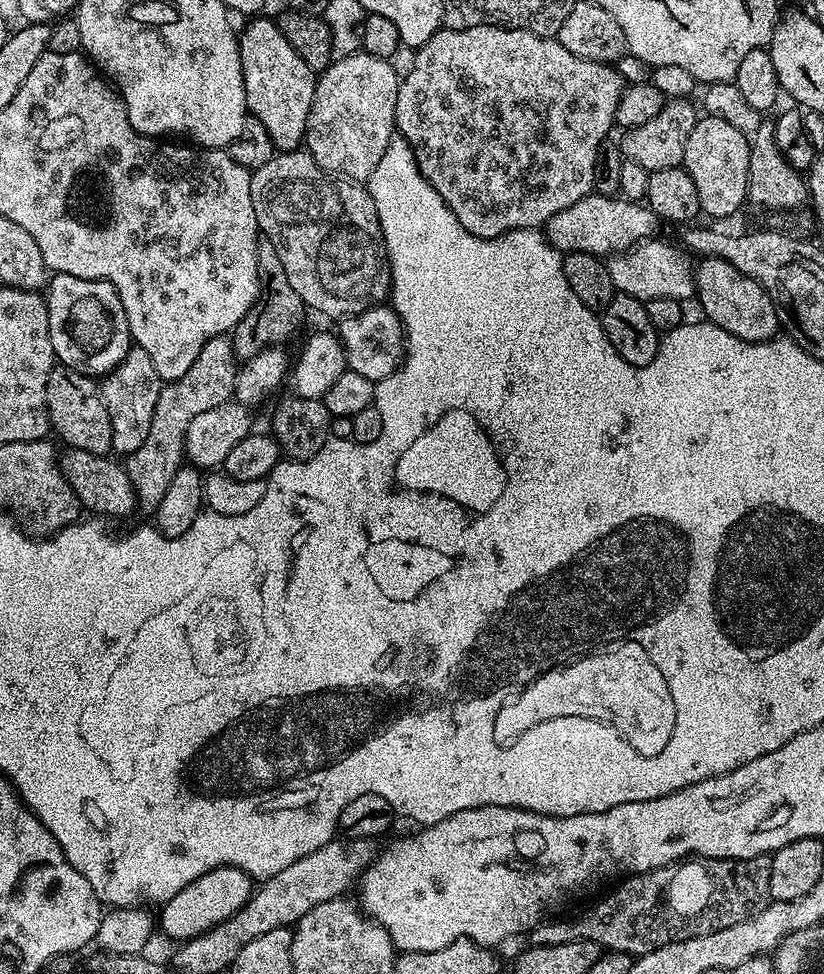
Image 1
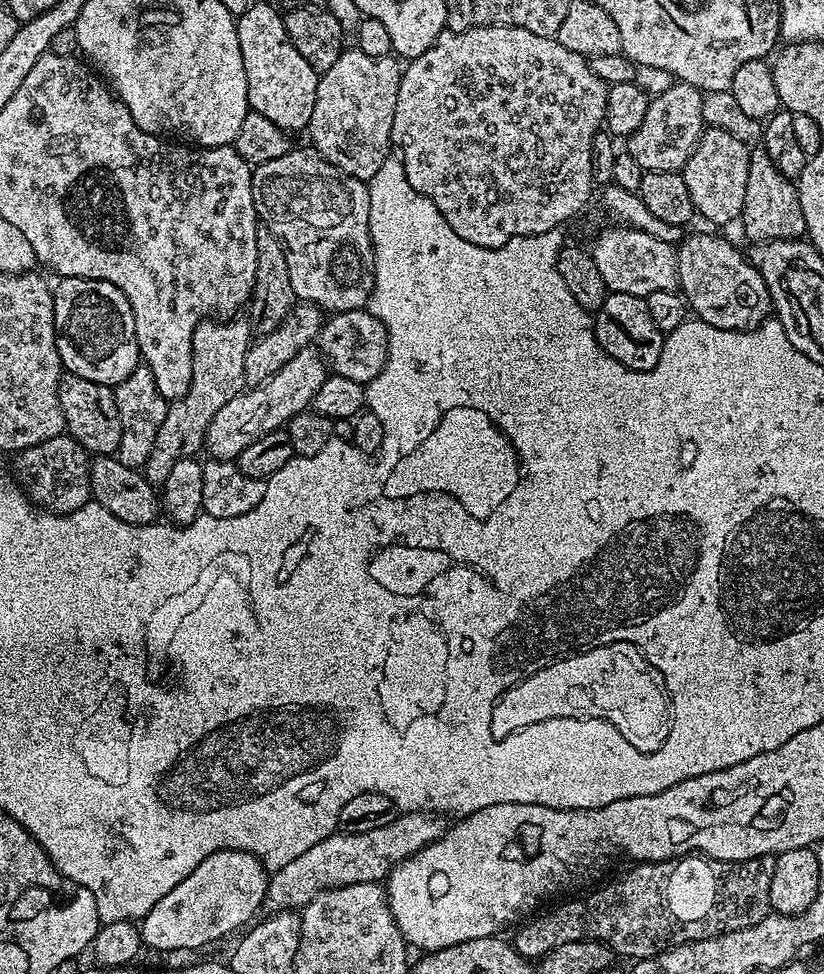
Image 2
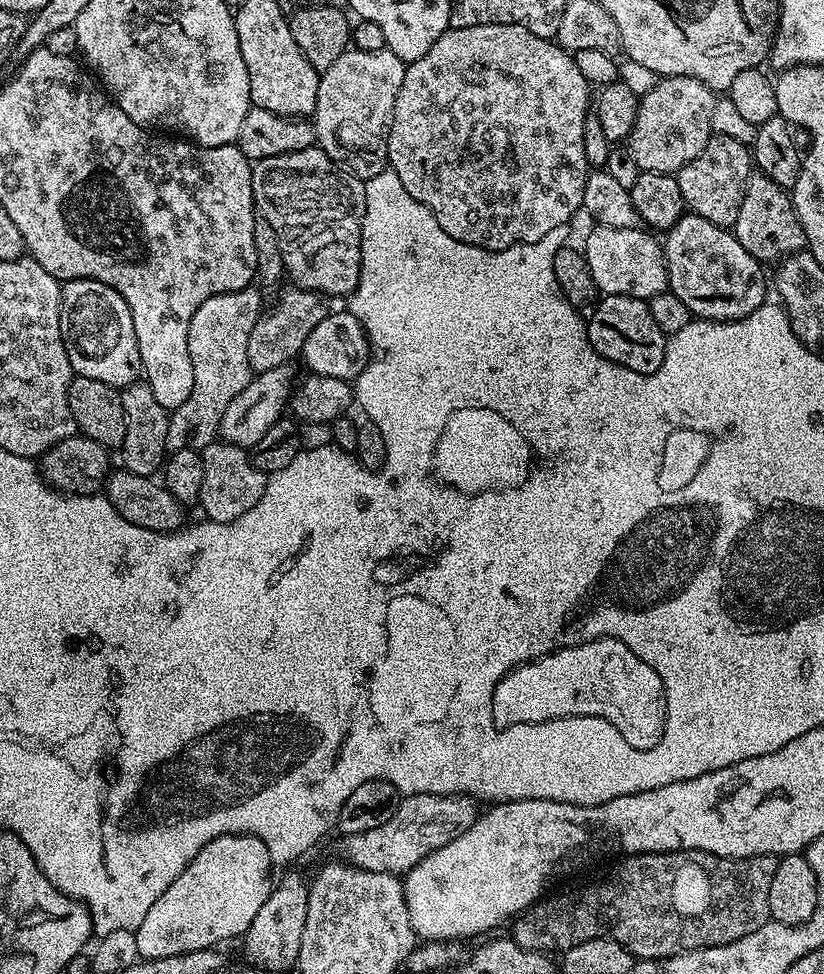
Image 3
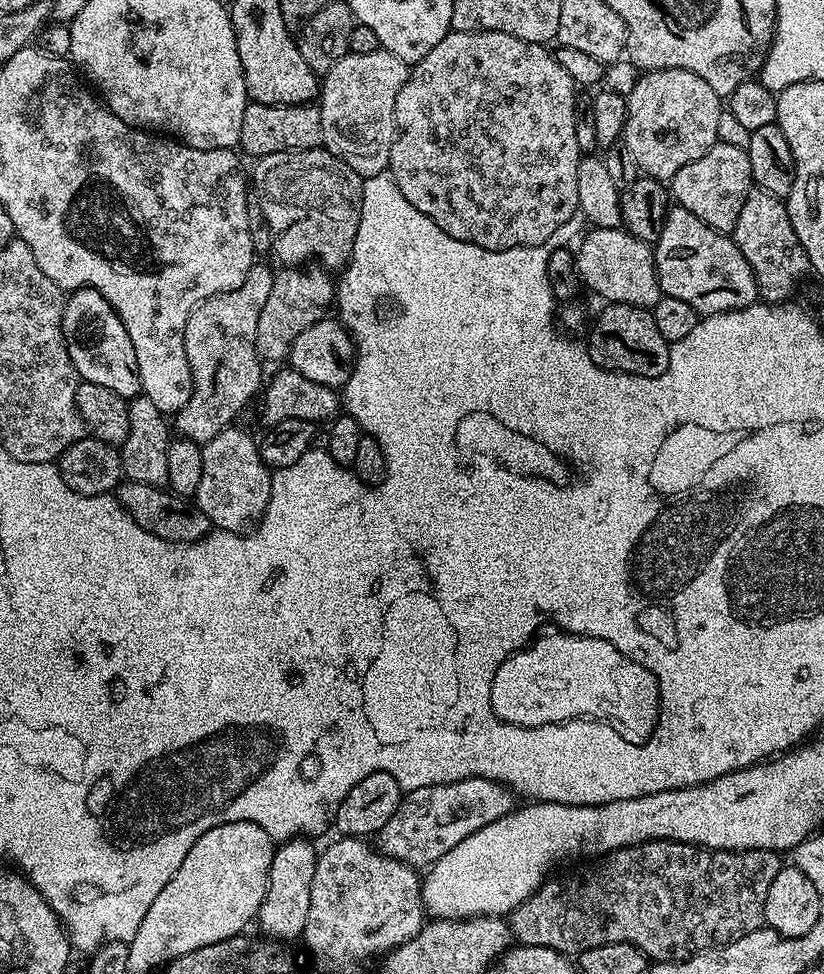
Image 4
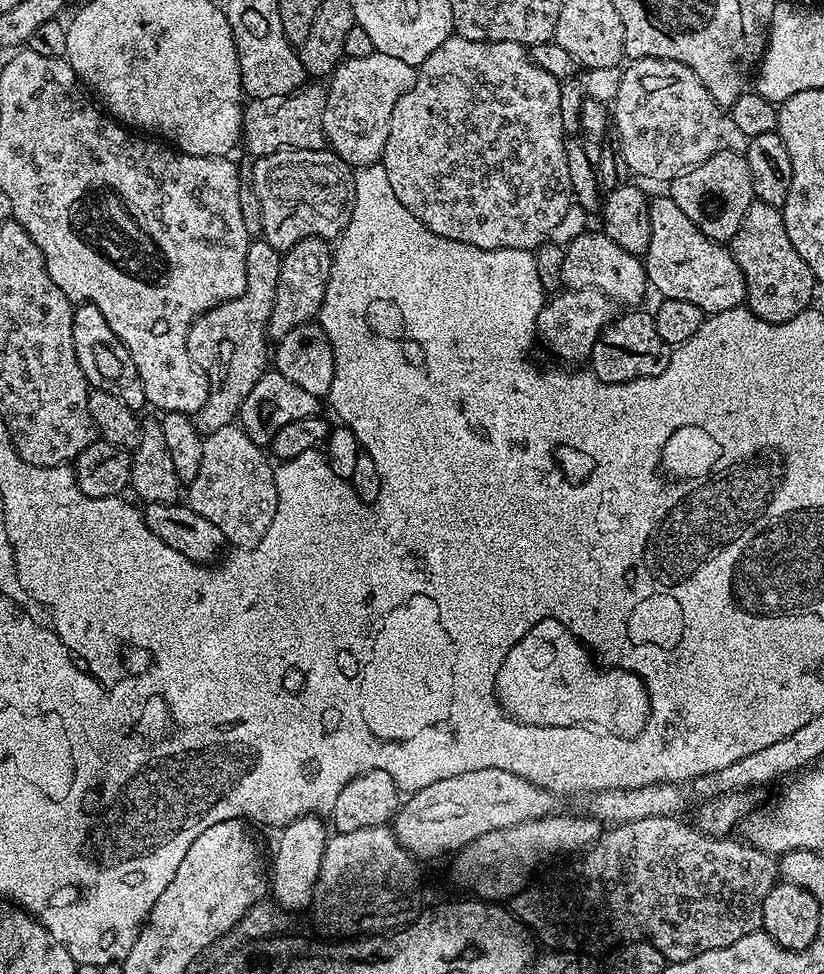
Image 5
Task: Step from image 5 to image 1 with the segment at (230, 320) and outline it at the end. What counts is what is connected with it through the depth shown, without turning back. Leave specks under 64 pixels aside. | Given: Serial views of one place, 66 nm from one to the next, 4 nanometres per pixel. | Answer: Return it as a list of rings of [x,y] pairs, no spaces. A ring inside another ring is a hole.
[[[227,335],[215,336],[206,342],[206,346],[202,346],[194,366],[190,366],[180,380],[173,380],[161,387],[150,434],[146,442],[142,442],[142,446],[138,446],[138,450],[134,450],[126,460],[141,513],[155,513],[170,486],[170,478],[174,478],[174,474],[178,474],[185,463],[184,443],[190,422],[194,422],[198,414],[206,414],[206,410],[214,410],[214,406],[222,406],[233,399],[237,371],[238,357],[232,348],[231,339]]]

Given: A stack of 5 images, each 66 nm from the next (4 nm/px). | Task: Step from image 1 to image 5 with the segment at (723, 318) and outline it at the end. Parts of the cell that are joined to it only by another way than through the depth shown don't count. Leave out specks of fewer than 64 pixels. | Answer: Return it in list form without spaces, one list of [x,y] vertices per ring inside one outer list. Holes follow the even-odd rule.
[[[653,195],[650,200],[650,246],[642,257],[644,269],[648,272],[648,282],[653,289],[661,293],[663,299],[679,298],[682,302],[694,302],[705,314],[730,310],[741,307],[745,303],[746,282],[738,262],[734,262],[731,247],[721,241],[706,238],[682,210],[678,210],[678,202],[674,202],[671,195]]]

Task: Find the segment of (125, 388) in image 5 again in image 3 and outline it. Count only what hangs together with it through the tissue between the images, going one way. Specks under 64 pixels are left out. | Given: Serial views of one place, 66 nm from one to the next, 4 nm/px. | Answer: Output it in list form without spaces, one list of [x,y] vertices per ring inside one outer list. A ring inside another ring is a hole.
[[[97,280],[63,281],[60,289],[60,329],[75,375],[106,382],[117,390],[123,390],[141,379],[142,358],[138,354],[134,318],[130,318],[130,306],[126,306],[118,290]]]

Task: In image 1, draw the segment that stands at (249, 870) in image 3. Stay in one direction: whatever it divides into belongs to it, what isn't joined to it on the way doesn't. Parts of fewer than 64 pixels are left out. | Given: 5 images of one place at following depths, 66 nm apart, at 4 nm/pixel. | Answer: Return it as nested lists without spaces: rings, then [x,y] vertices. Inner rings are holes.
[[[220,867],[208,871],[179,891],[174,898],[161,907],[158,924],[177,940],[192,939],[207,929],[220,924],[234,915],[252,896],[254,884],[244,871],[234,867]]]

